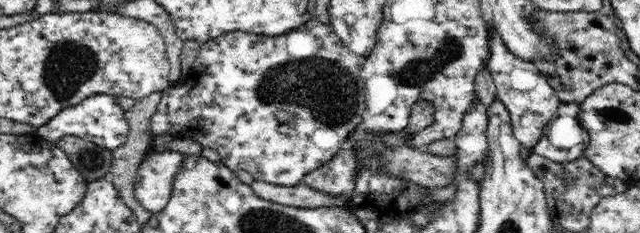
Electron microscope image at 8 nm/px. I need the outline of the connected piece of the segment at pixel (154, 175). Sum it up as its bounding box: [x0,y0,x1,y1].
[134,151,184,215]

